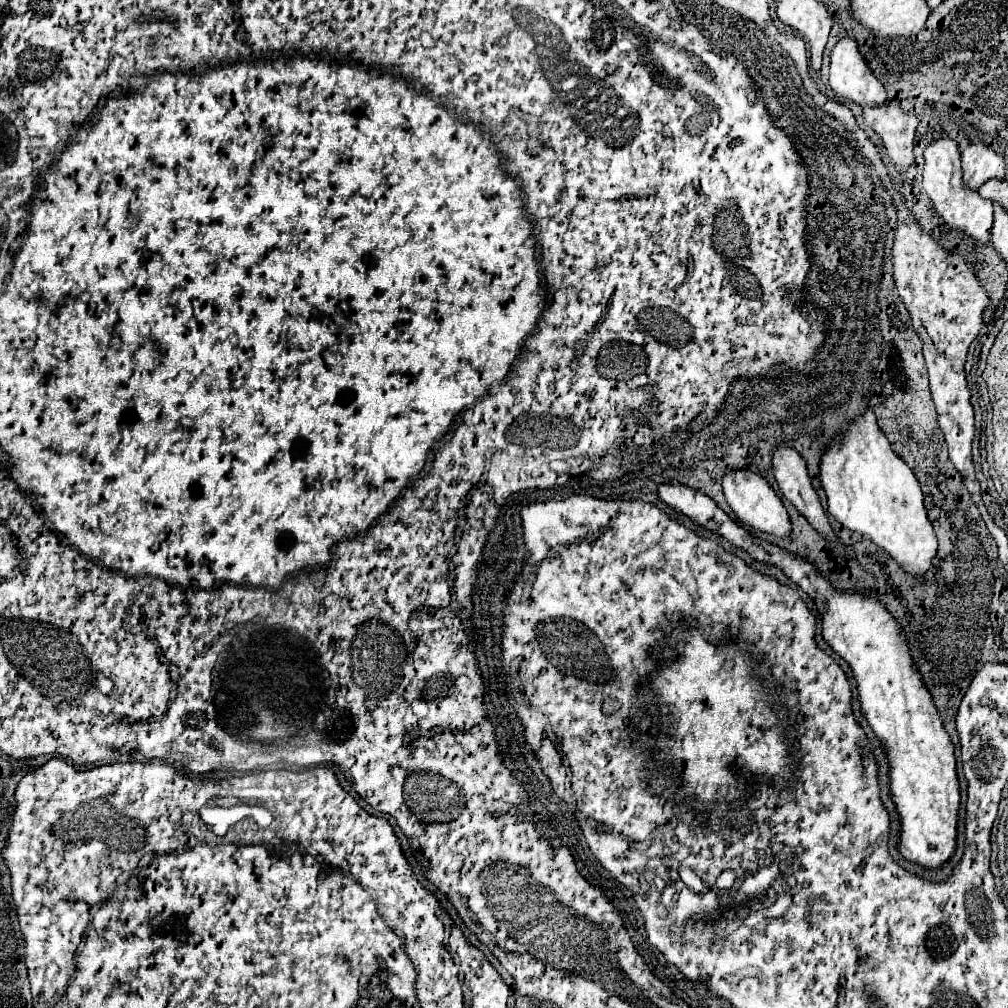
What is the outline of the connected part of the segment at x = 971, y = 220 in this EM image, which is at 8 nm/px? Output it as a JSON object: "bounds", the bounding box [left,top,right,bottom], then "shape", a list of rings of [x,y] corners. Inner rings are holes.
{"bounds":[923,138,993,244],"shape":[[[939,138],[931,142],[923,154],[923,188],[927,196],[933,200],[937,214],[945,220],[947,226],[959,228],[979,244],[989,244],[991,240],[991,226],[993,226],[993,202],[981,198],[977,190],[969,190],[963,184],[961,174],[961,152],[959,144],[953,138]]]}

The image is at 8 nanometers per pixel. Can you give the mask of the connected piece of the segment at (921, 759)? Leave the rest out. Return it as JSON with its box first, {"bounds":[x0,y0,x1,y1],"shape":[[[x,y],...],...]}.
{"bounds":[659,484,959,870],"shape":[[[661,484],[659,486],[659,498],[671,506],[673,510],[685,514],[695,524],[703,526],[709,532],[717,532],[719,536],[727,538],[733,546],[743,548],[753,560],[777,566],[787,578],[791,578],[805,594],[809,594],[811,600],[815,600],[815,606],[821,614],[821,636],[823,640],[833,648],[835,654],[839,654],[853,670],[855,682],[857,682],[857,696],[861,702],[861,712],[871,730],[875,732],[877,740],[881,742],[887,762],[889,762],[889,790],[895,804],[895,810],[899,814],[901,832],[899,832],[899,854],[923,868],[935,870],[941,868],[953,854],[955,854],[955,842],[957,842],[957,814],[959,814],[959,780],[955,772],[955,756],[953,756],[953,744],[949,740],[949,734],[943,730],[941,718],[937,714],[937,708],[923,686],[923,680],[919,672],[915,670],[909,646],[903,640],[899,624],[893,620],[893,616],[879,604],[879,600],[873,594],[857,594],[857,592],[837,592],[831,588],[831,582],[817,574],[817,570],[807,562],[799,560],[793,554],[785,552],[779,546],[773,546],[769,542],[755,542],[749,540],[749,532],[743,530],[735,520],[731,520],[711,498],[705,494],[689,488],[689,486],[671,486]]]}

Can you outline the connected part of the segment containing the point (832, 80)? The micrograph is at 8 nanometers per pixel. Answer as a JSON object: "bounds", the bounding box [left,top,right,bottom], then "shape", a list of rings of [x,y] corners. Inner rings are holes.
{"bounds":[829,38,887,106],"shape":[[[841,38],[831,54],[829,86],[841,100],[855,102],[859,106],[881,106],[887,102],[883,84],[873,76],[865,58],[857,50],[857,40]]]}

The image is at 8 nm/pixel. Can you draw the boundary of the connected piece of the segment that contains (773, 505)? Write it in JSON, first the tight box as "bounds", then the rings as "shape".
{"bounds":[723,470,791,538],"shape":[[[731,470],[723,478],[723,492],[727,498],[727,504],[731,510],[737,514],[737,518],[743,524],[749,524],[751,528],[759,532],[767,532],[779,538],[789,538],[791,536],[791,522],[789,514],[783,506],[783,502],[777,498],[777,494],[771,490],[767,480],[751,470]]]}

